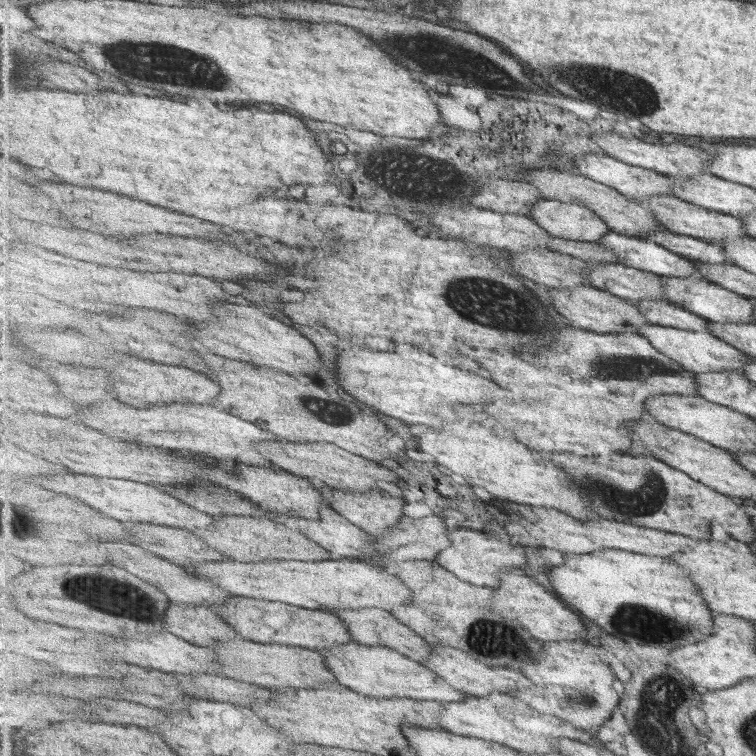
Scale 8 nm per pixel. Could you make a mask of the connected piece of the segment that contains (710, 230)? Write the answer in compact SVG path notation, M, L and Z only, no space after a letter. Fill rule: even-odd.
M660 194L652 196L650 203L656 217L666 226L666 230L685 236L699 237L704 241L727 240L728 238L745 238L748 236L746 226L741 218L723 214L705 207L677 198L675 195Z

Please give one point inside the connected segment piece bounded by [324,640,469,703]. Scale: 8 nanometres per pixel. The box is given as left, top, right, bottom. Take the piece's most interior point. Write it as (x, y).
(377, 671)

